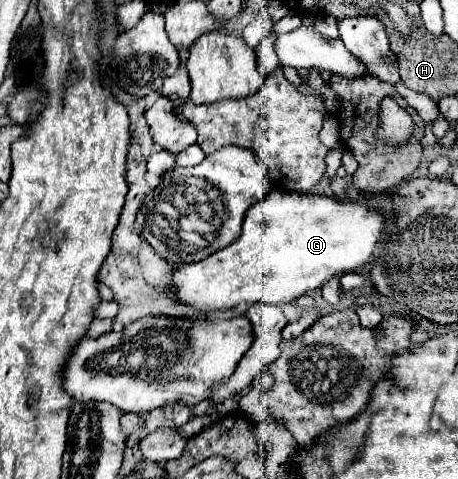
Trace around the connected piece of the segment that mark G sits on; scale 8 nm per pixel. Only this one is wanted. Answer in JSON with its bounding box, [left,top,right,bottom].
[170,189,382,313]

